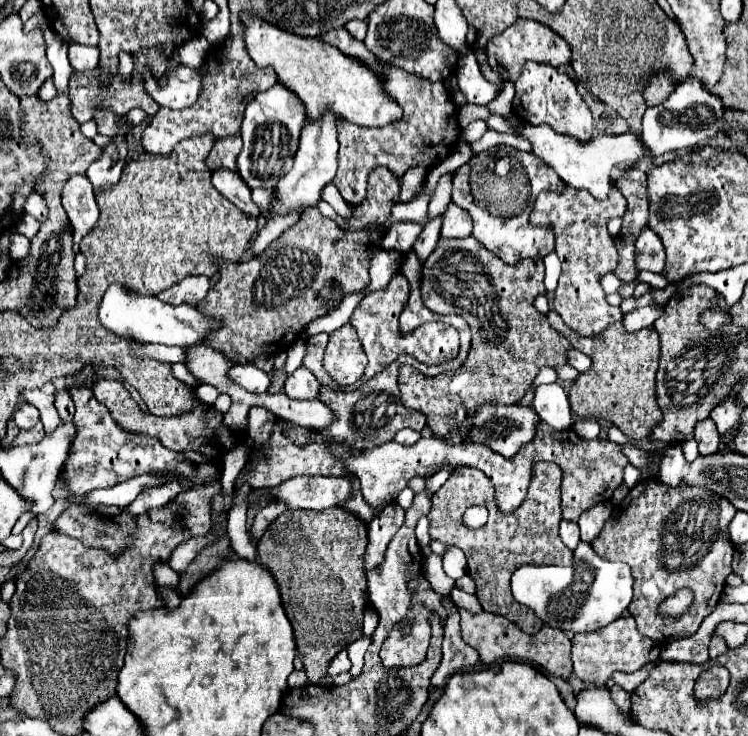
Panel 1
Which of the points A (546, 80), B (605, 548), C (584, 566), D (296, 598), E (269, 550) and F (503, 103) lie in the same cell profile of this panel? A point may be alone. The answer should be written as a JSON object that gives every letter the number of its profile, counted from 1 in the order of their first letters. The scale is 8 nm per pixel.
{"A":1,"B":2,"C":3,"D":4,"E":4,"F":5}

